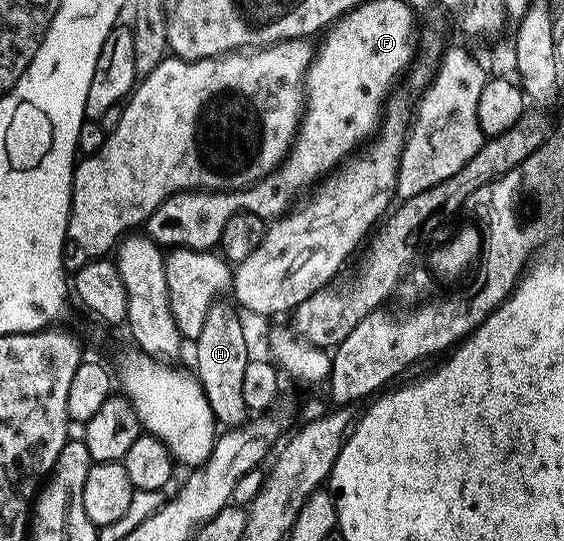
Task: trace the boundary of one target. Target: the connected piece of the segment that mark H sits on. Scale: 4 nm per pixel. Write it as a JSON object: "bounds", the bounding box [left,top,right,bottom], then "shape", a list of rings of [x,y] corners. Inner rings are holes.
{"bounds":[194,300,250,428],"shape":[[[217,300],[210,308],[210,312],[206,312],[206,324],[202,324],[202,332],[194,340],[196,346],[194,373],[206,392],[206,400],[210,400],[210,408],[217,423],[221,427],[229,428],[242,426],[250,418],[246,399],[242,396],[242,379],[246,373],[250,351],[248,338],[244,335],[244,326],[236,315],[237,307],[231,301],[228,301],[229,303],[224,301],[228,300]]]}

